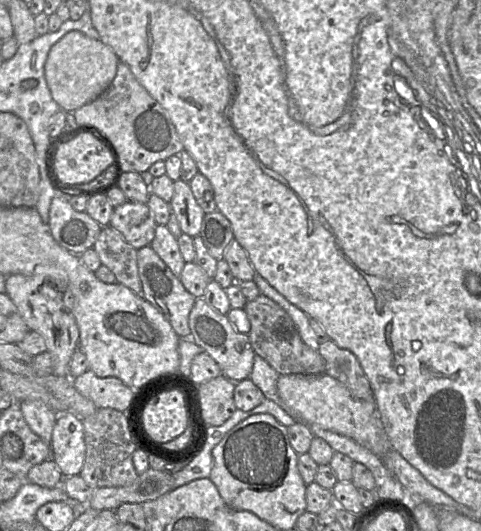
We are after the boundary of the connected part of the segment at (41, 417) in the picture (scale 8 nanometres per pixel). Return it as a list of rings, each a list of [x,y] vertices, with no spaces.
[[[40,401],[17,402],[30,429],[46,443],[50,443],[58,414]]]

